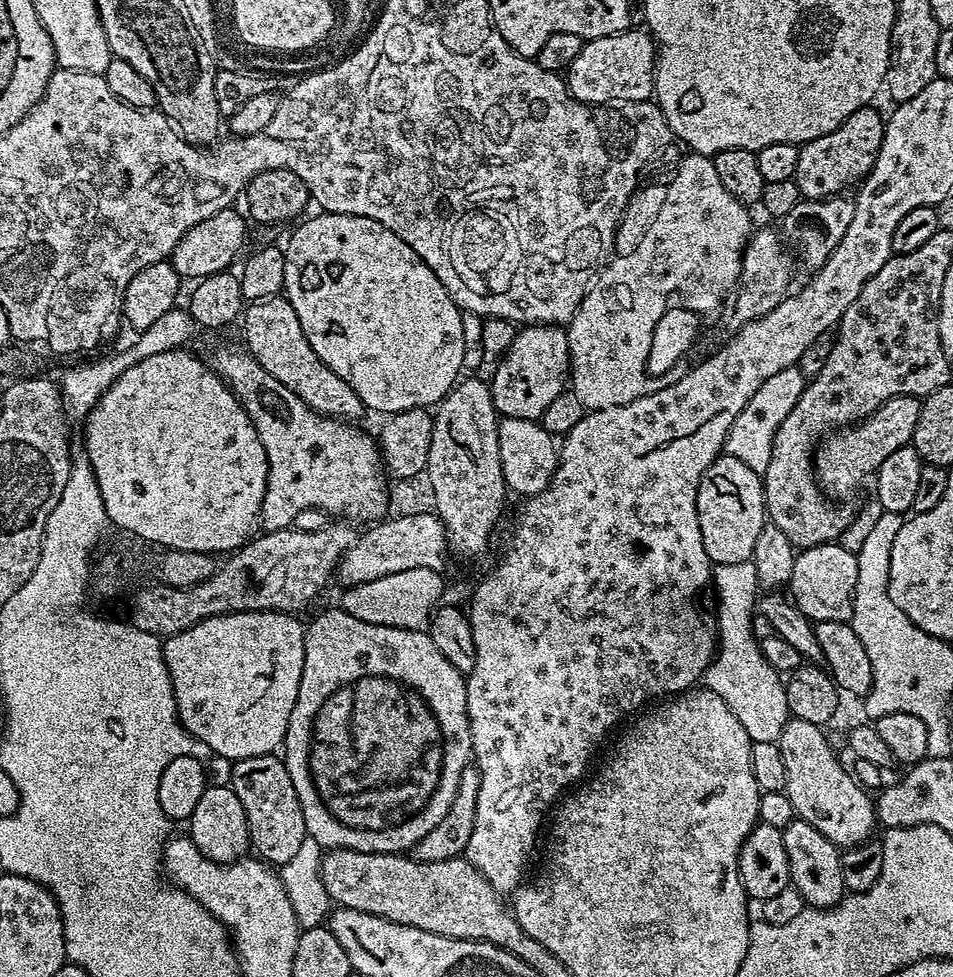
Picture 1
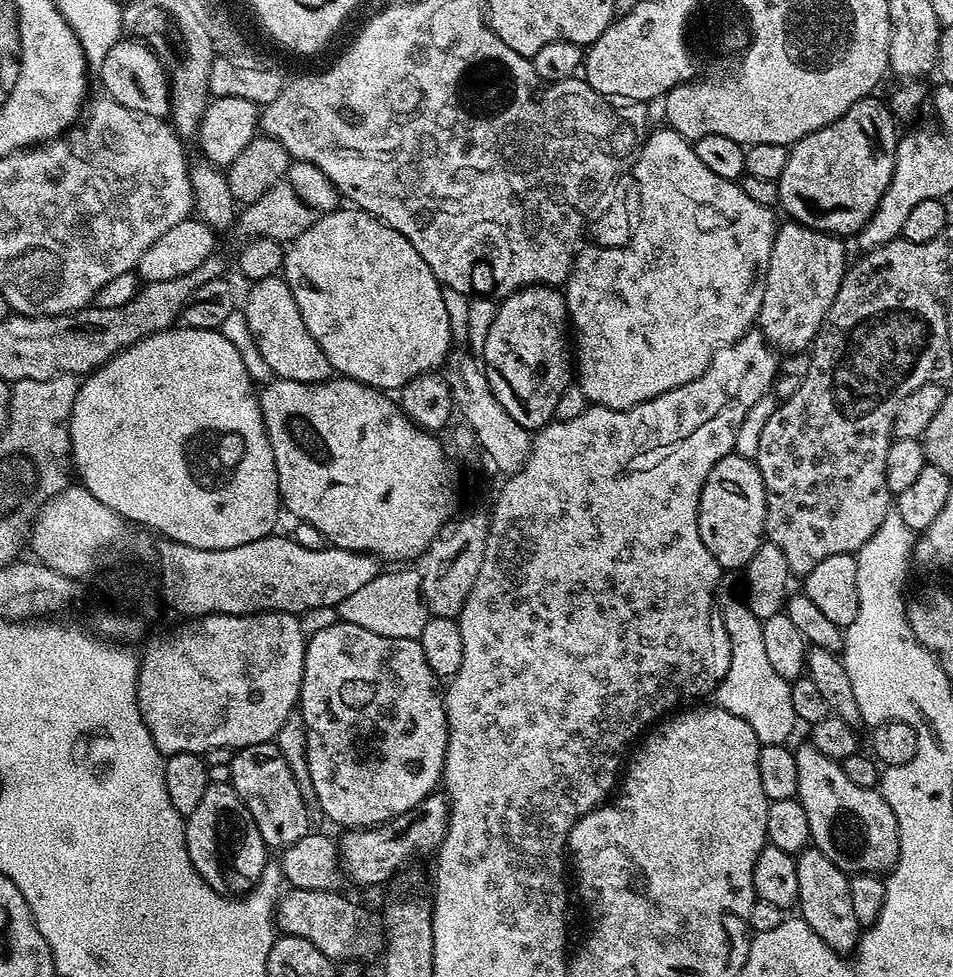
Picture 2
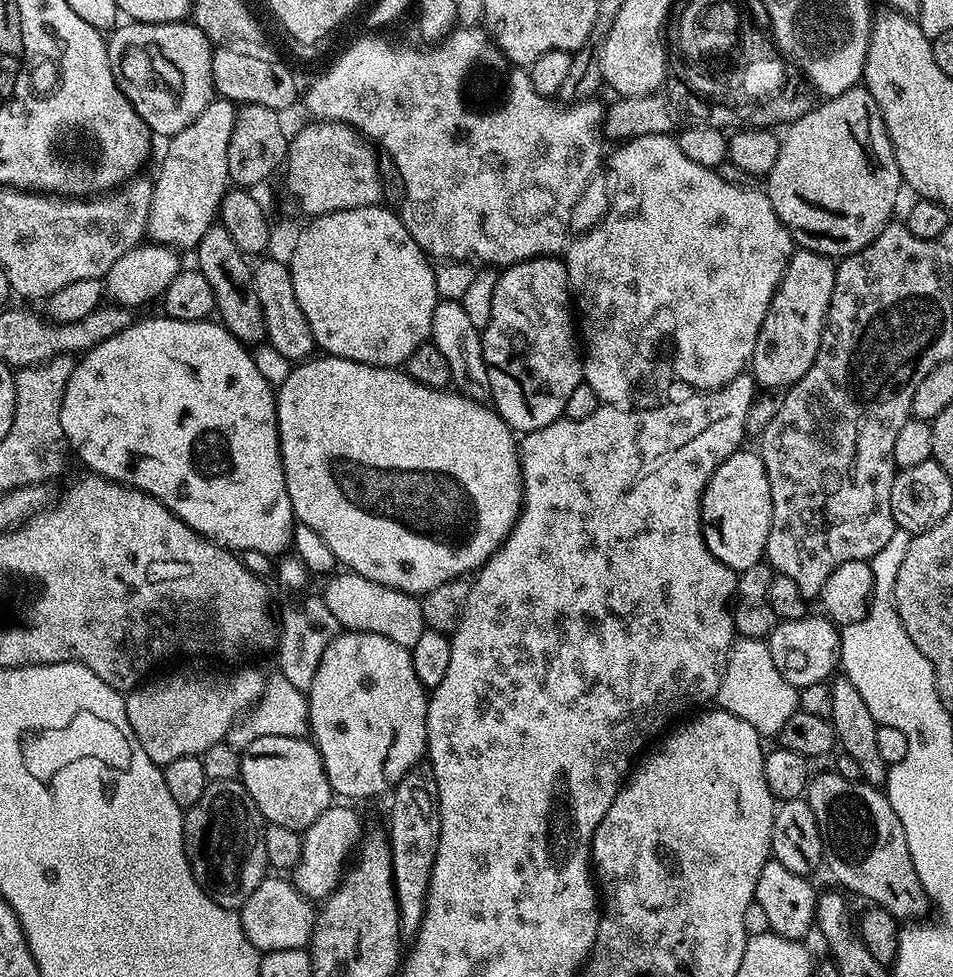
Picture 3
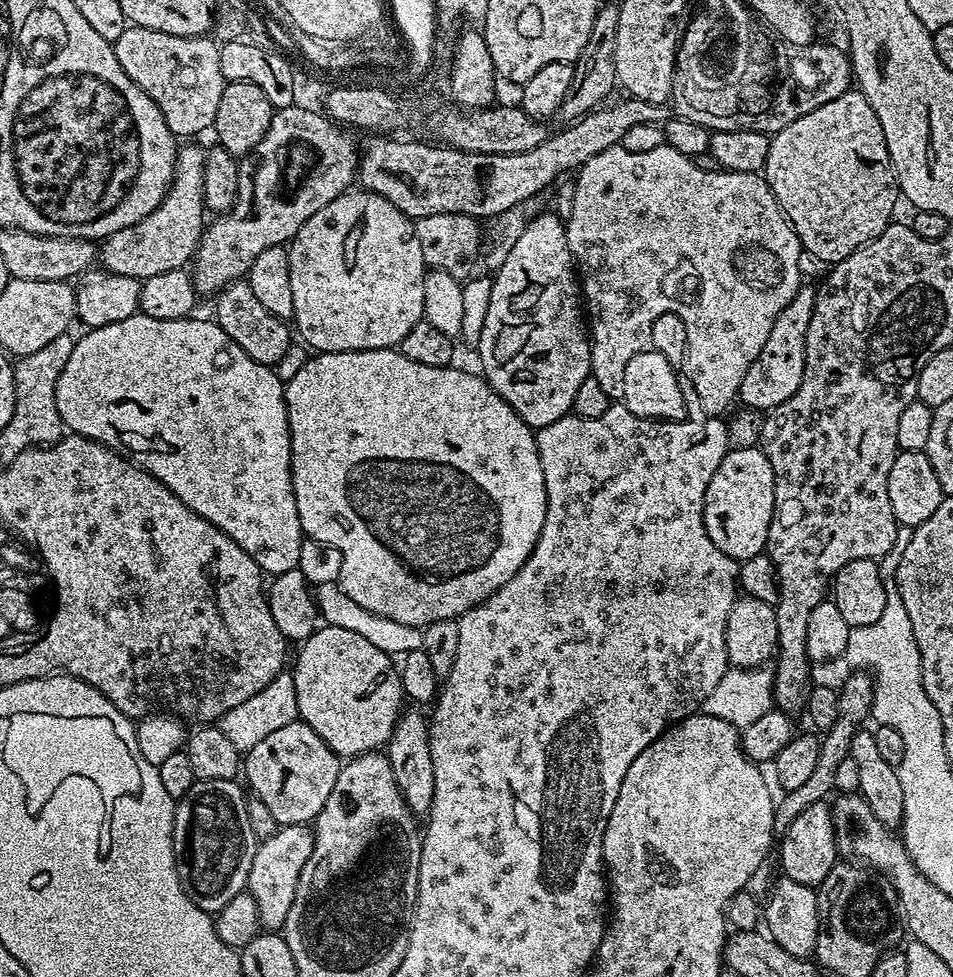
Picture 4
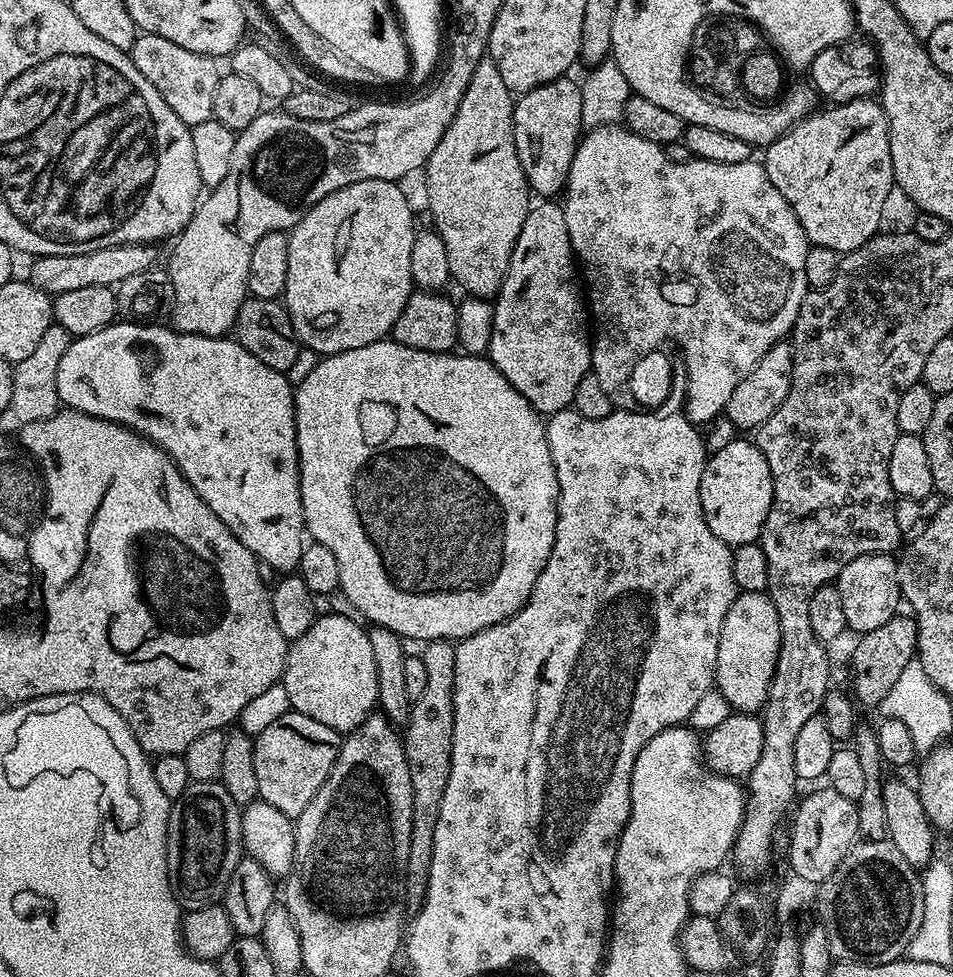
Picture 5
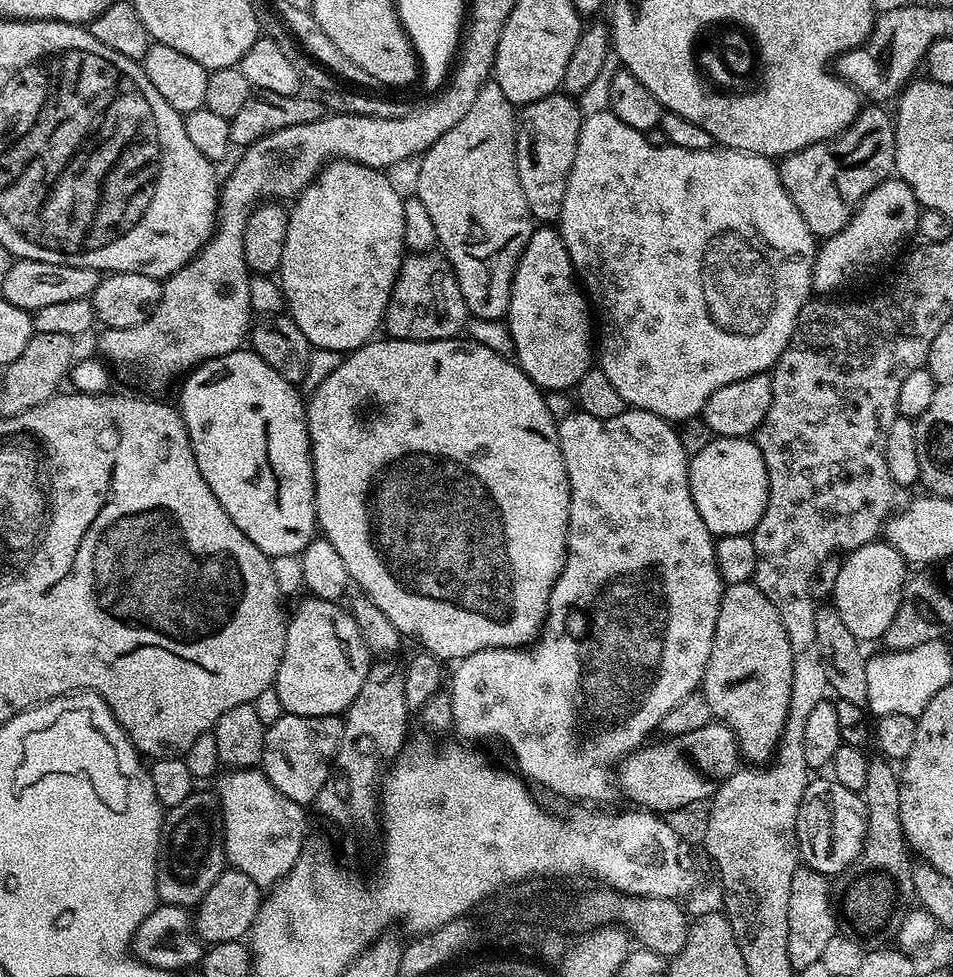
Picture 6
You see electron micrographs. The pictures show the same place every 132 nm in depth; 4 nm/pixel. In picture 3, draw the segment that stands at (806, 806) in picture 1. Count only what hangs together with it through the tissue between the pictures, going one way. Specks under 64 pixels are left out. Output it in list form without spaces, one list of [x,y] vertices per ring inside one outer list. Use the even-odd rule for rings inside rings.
[[[828,770],[818,773],[817,776],[815,773],[809,779],[806,799],[818,822],[818,834],[822,838],[824,851],[823,867],[828,867],[829,874],[841,884],[837,884],[841,889],[849,893],[852,891],[854,895],[868,900],[864,902],[869,905],[885,908],[901,922],[927,917],[924,915],[930,912],[930,901],[914,870],[910,846],[906,846],[906,830],[902,830],[902,822],[898,822],[894,806],[890,806],[887,795],[879,787],[860,780],[847,780],[835,770]]]

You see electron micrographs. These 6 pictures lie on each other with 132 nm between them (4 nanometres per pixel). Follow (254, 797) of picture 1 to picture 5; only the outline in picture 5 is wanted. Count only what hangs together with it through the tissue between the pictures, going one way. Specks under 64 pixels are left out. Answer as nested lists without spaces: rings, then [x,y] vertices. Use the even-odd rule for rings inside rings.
[[[289,710],[254,740],[254,774],[258,774],[259,799],[282,814],[298,817],[318,794],[340,753],[341,733],[301,712]]]

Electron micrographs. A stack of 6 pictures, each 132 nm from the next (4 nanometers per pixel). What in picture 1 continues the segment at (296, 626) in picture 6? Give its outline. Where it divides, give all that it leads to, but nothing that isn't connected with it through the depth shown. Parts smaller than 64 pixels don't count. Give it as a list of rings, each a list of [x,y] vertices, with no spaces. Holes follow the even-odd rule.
[[[336,606],[329,612],[314,617],[312,625],[309,623],[304,629],[302,682],[298,686],[298,698],[294,702],[294,710],[290,714],[290,722],[284,735],[282,759],[290,774],[290,782],[294,782],[308,835],[320,844],[321,849],[345,848],[355,852],[407,853],[415,849],[416,843],[426,838],[426,834],[430,834],[430,830],[434,830],[434,826],[438,826],[442,818],[446,818],[458,794],[462,770],[466,770],[473,759],[465,673],[446,662],[446,657],[438,650],[438,646],[434,646],[427,631],[362,622],[362,618],[354,618],[354,614]]]

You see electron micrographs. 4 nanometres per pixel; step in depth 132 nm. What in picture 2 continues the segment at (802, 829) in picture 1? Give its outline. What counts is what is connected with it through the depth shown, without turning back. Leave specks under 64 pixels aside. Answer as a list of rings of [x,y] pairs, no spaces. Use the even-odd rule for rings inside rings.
[[[809,846],[796,856],[798,870],[798,912],[799,919],[804,920],[830,946],[841,954],[848,954],[860,942],[862,929],[858,917],[854,914],[852,899],[850,899],[850,876],[843,872],[822,850]]]

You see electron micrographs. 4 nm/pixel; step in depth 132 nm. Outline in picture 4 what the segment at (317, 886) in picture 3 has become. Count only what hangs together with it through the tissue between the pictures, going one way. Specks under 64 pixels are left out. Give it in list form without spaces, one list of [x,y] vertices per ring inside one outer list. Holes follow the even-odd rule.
[[[285,824],[277,827],[276,833],[270,838],[257,843],[246,890],[258,906],[260,922],[265,929],[283,929],[286,914],[296,897],[298,878],[306,866],[306,858],[310,858],[313,846],[314,832],[308,824]]]

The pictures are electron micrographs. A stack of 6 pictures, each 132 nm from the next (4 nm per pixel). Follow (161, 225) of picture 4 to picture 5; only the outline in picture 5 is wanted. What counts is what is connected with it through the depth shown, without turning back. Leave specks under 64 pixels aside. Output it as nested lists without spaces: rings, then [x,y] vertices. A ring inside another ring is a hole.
[[[123,244],[108,246],[106,250],[94,250],[90,254],[38,256],[31,261],[32,269],[26,276],[34,286],[53,298],[58,294],[66,294],[66,290],[79,290],[85,286],[112,288],[126,278],[134,278],[134,274],[153,271],[157,267],[156,250],[150,244]]]

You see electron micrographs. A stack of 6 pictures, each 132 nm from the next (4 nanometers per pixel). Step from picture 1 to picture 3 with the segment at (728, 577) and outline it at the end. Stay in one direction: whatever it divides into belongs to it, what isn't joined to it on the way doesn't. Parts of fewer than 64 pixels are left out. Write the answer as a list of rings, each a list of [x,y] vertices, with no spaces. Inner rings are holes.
[[[740,636],[732,641],[722,686],[718,686],[715,703],[719,711],[734,714],[742,718],[742,722],[750,722],[750,726],[754,726],[761,737],[776,738],[798,710],[798,690],[783,680],[763,639]]]

